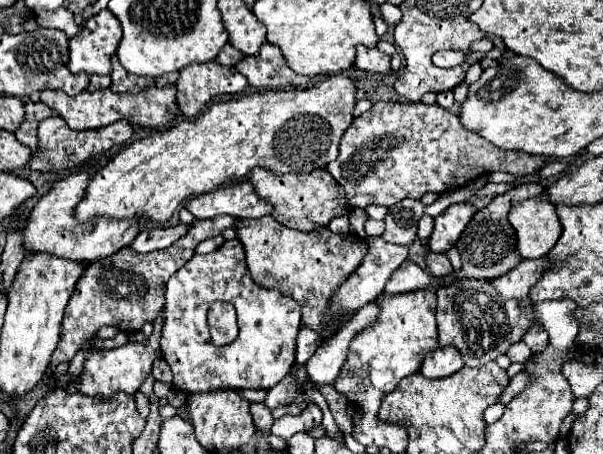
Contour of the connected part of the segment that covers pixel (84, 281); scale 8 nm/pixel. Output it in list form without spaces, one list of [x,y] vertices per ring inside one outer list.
[[[230,216],[196,220],[190,226],[188,234],[176,240],[174,246],[168,246],[166,250],[154,250],[150,254],[134,254],[130,246],[124,246],[122,250],[118,250],[118,254],[104,258],[104,262],[92,262],[82,274],[82,278],[78,280],[74,294],[68,300],[64,320],[60,326],[62,330],[60,342],[52,354],[50,366],[42,382],[48,384],[54,374],[54,366],[58,366],[60,362],[70,362],[74,354],[78,352],[78,348],[86,340],[90,340],[102,326],[116,326],[118,330],[132,334],[132,332],[138,332],[144,326],[144,322],[154,322],[160,308],[164,306],[164,292],[166,292],[168,278],[174,272],[178,272],[194,256],[194,248],[202,240],[222,234],[222,230],[232,228],[234,222],[236,220]]]

